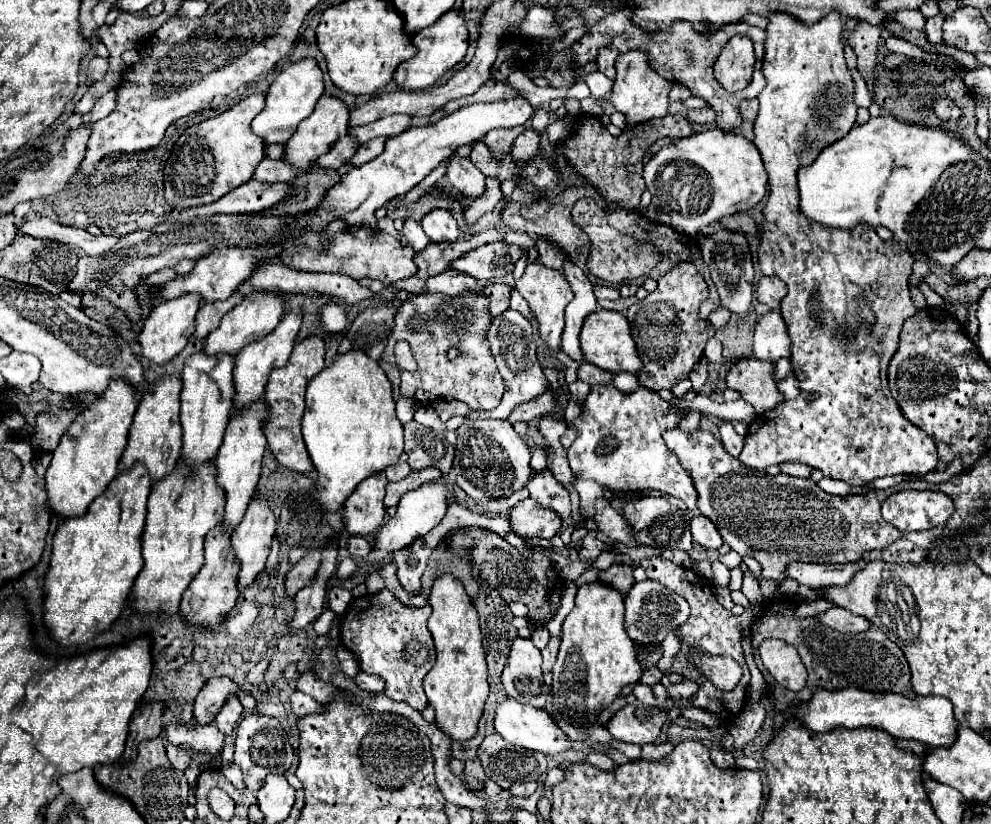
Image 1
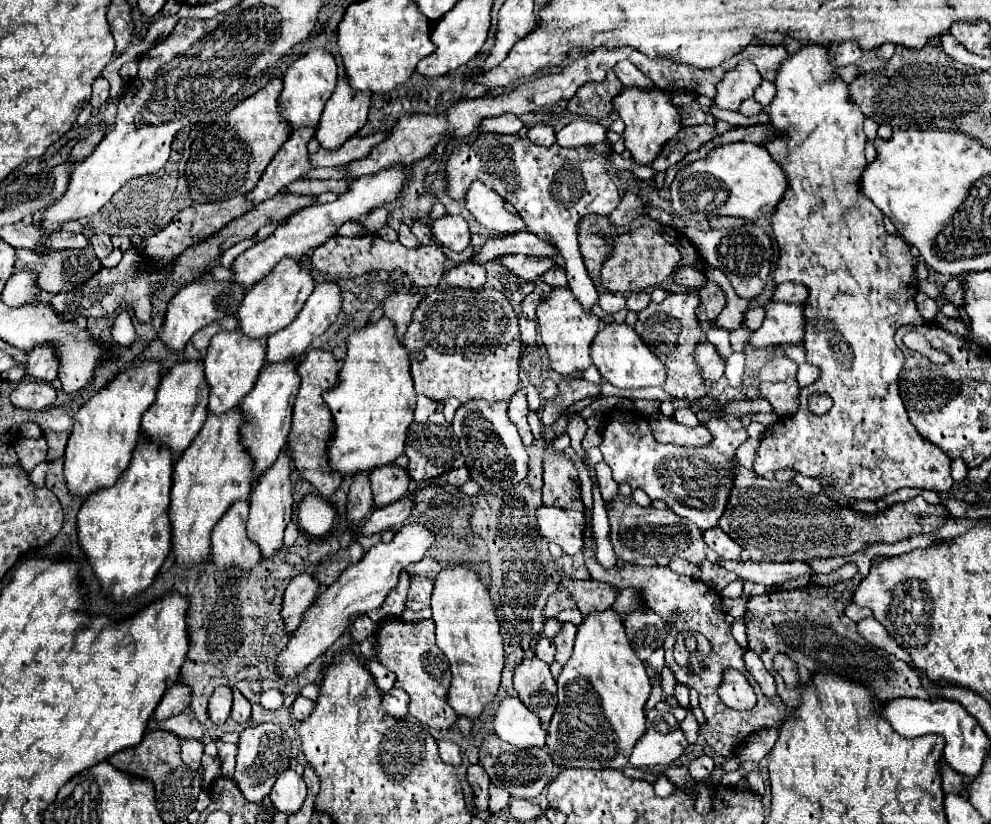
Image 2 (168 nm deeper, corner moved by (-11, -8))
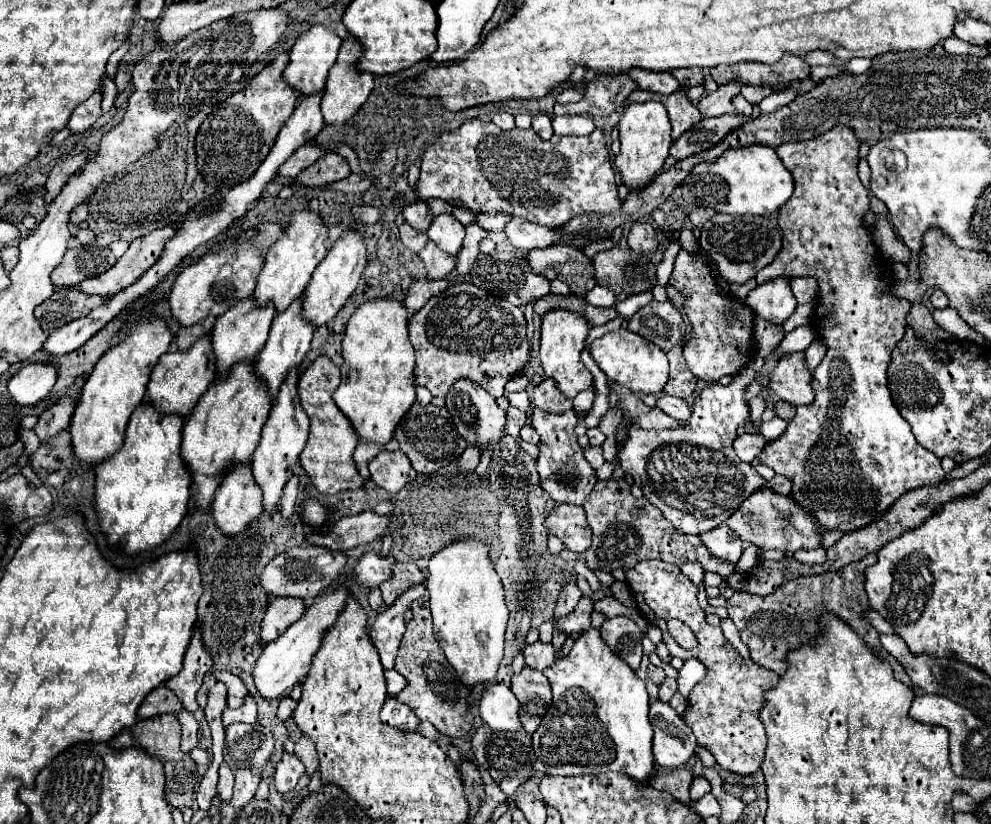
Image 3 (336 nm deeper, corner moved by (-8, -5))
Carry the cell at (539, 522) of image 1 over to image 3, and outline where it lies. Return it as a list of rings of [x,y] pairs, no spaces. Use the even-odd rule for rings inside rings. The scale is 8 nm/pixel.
[[[558,504],[546,516],[546,528],[550,534],[558,536],[564,546],[576,554],[582,554],[592,544],[592,530],[586,522],[586,512],[582,506]]]

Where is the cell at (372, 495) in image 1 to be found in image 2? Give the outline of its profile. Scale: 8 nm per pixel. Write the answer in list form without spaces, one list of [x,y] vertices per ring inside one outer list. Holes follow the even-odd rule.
[[[383,465],[369,473],[371,491],[373,491],[373,505],[385,507],[395,503],[407,493],[409,475],[405,469],[397,465]]]

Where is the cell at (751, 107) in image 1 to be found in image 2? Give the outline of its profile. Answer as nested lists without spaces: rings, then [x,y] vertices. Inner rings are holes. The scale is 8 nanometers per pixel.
[[[747,99],[747,101],[741,105],[739,113],[743,113],[745,117],[753,117],[753,115],[759,115],[759,113],[761,113],[761,109],[763,109],[763,105],[761,105],[761,103],[757,103],[755,99]]]

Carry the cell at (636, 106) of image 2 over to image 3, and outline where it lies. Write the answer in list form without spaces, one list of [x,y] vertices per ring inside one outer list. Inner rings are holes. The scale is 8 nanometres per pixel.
[[[644,102],[644,104],[630,104],[624,108],[620,122],[620,152],[614,156],[614,166],[618,168],[620,180],[630,190],[642,190],[646,188],[654,176],[662,170],[664,160],[668,158],[668,150],[672,144],[670,138],[670,120],[664,112],[664,106],[660,102]]]

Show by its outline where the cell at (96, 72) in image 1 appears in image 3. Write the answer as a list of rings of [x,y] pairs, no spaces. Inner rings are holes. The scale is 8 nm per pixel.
[[[94,92],[88,100],[84,100],[76,112],[72,112],[66,128],[70,130],[70,134],[84,134],[86,130],[92,128],[92,124],[100,118],[100,102],[102,102],[102,94]]]

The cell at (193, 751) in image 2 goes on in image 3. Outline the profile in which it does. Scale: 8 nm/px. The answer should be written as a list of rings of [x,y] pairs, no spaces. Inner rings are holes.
[[[182,710],[178,714],[178,720],[182,724],[182,750],[188,752],[198,744],[198,722],[194,720],[192,712]]]

